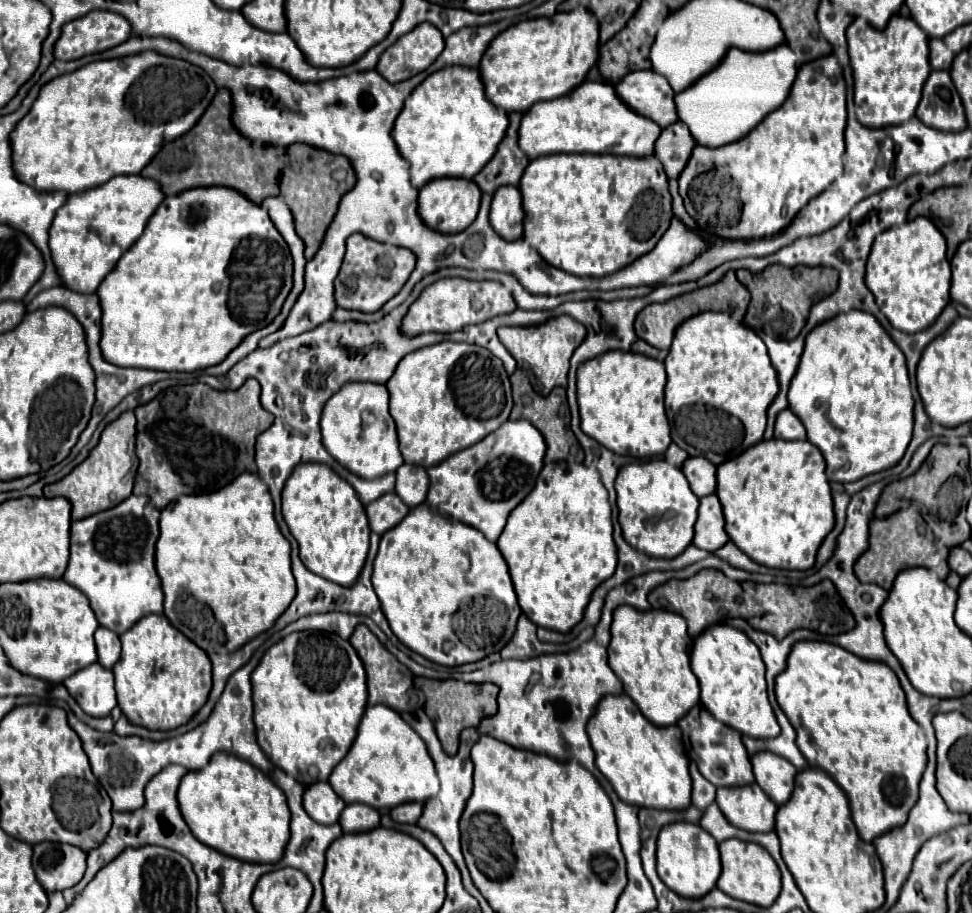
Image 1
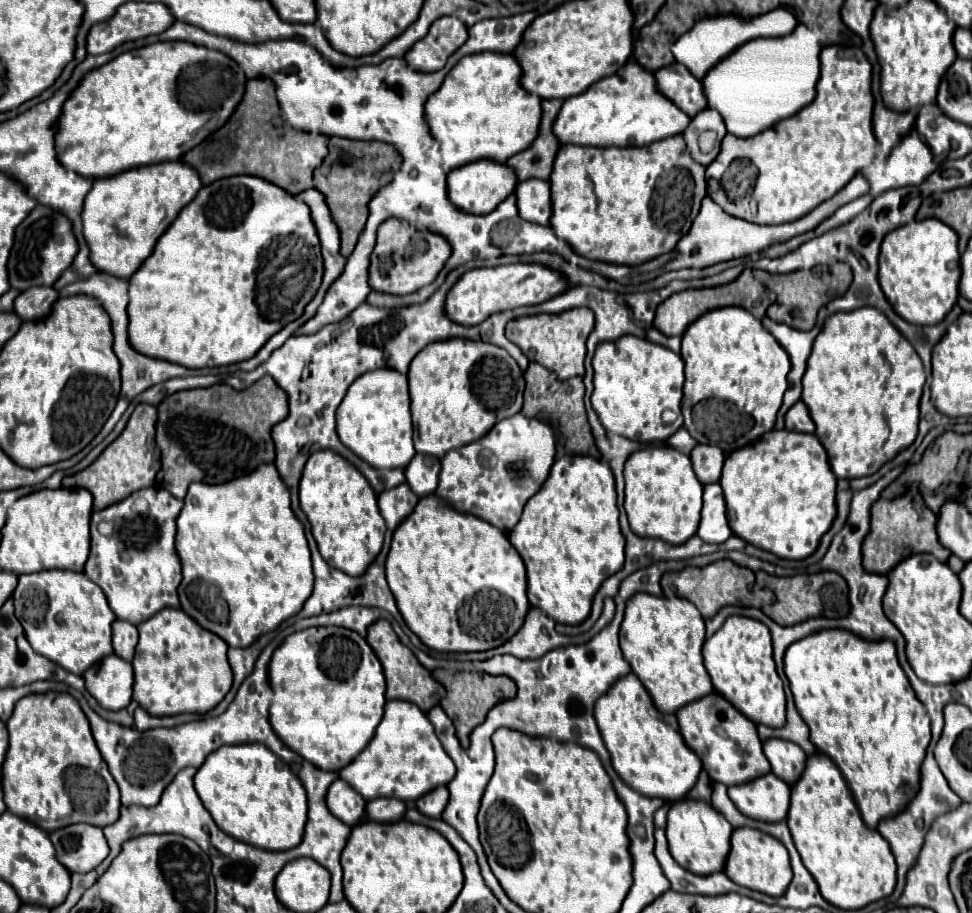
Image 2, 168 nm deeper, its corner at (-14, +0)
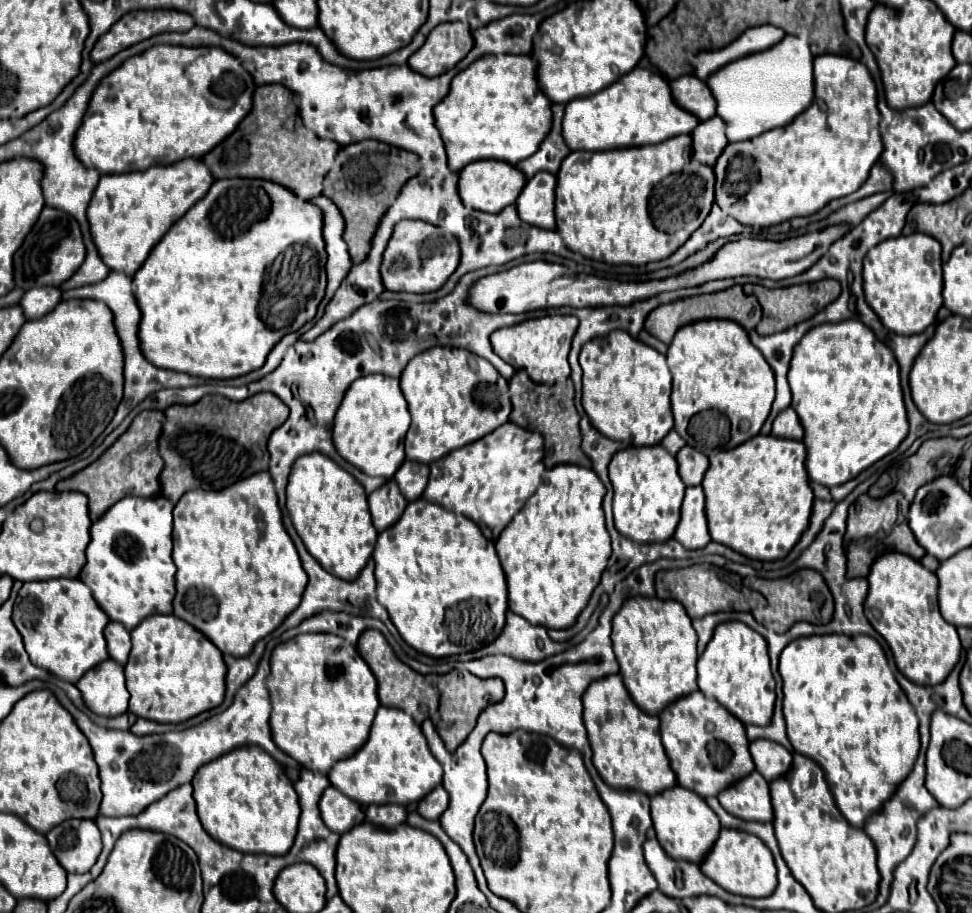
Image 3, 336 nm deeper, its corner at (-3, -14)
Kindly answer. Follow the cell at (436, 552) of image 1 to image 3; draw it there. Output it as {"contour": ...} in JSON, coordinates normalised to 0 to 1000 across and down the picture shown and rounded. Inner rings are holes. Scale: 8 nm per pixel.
{"contour":[[[428,547],[420,551],[416,564],[403,577],[389,586],[383,610],[387,617],[385,628],[389,636],[389,658],[397,665],[414,700],[428,713],[449,722],[486,715],[494,709],[500,709],[500,704],[506,704],[506,700],[510,700],[510,696],[514,696],[519,689],[523,669],[521,630],[512,614],[508,595],[502,593],[492,575],[477,564],[469,564],[438,547]],[[426,660],[440,671],[426,667]]]}

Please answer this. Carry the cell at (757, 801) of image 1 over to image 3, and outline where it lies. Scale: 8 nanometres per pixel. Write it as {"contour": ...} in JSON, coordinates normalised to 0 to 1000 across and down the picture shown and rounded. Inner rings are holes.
{"contour":[[[774,844],[767,853],[761,853],[753,862],[745,864],[739,871],[739,877],[751,893],[759,897],[782,901],[796,899],[792,860],[780,844]]]}

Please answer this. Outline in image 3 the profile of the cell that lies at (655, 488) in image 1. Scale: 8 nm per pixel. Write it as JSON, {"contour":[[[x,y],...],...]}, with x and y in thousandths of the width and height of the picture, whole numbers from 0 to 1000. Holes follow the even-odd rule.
{"contour":[[[679,487],[646,490],[632,498],[626,514],[628,514],[630,533],[632,533],[632,575],[638,582],[638,586],[654,595],[683,595],[685,590],[691,590],[695,582],[695,573],[700,571],[700,555],[706,538],[706,531],[698,520],[695,503]]]}

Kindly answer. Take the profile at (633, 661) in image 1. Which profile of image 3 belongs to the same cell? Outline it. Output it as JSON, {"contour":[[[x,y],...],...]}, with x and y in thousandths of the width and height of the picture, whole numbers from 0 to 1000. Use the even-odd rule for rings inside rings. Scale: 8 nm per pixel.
{"contour":[[[648,654],[630,678],[630,709],[638,728],[642,750],[654,772],[667,783],[679,783],[681,774],[693,770],[693,766],[706,763],[718,755],[716,750],[716,691],[710,676],[698,658],[679,658],[675,654]]]}

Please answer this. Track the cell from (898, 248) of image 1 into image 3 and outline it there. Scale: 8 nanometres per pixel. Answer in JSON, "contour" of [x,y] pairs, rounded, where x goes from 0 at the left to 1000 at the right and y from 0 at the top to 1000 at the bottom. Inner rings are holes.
{"contour":[[[938,255],[934,260],[926,257],[922,262],[912,262],[893,275],[889,284],[889,323],[891,332],[905,347],[907,356],[924,367],[940,367],[949,365],[955,356],[963,352],[963,343],[969,336],[969,284],[967,284],[967,266],[951,255]],[[953,277],[961,279],[959,288],[953,288]]]}

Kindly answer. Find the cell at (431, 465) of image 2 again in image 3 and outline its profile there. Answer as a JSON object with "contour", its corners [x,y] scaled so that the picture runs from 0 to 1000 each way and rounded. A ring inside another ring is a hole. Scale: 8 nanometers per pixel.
{"contour":[[[416,505],[414,512],[405,520],[414,542],[424,549],[432,547],[434,538],[440,529],[440,509],[438,507],[428,507],[428,505]]]}

